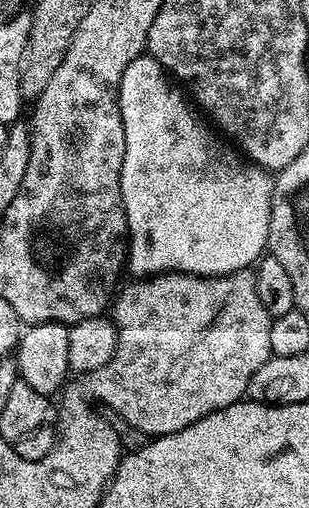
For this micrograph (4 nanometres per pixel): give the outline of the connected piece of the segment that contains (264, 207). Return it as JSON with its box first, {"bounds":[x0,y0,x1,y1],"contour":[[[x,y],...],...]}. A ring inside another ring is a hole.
{"bounds":[117,56,273,279],"contour":[[[148,56],[136,58],[131,60],[131,64],[127,64],[127,72],[123,72],[123,80],[117,89],[117,99],[123,116],[123,132],[125,133],[125,152],[123,168],[121,169],[121,195],[123,196],[123,208],[125,209],[127,228],[129,229],[127,235],[127,270],[128,273],[133,273],[133,276],[138,279],[148,278],[154,274],[197,274],[200,278],[218,278],[224,274],[234,274],[237,270],[249,270],[266,253],[269,245],[271,196],[273,195],[273,178],[270,171],[253,165],[252,162],[242,157],[232,145],[222,141],[207,125],[206,119],[190,105],[187,98],[187,103],[185,103],[184,97],[186,98],[186,95],[174,85],[165,69],[155,59]]]}

